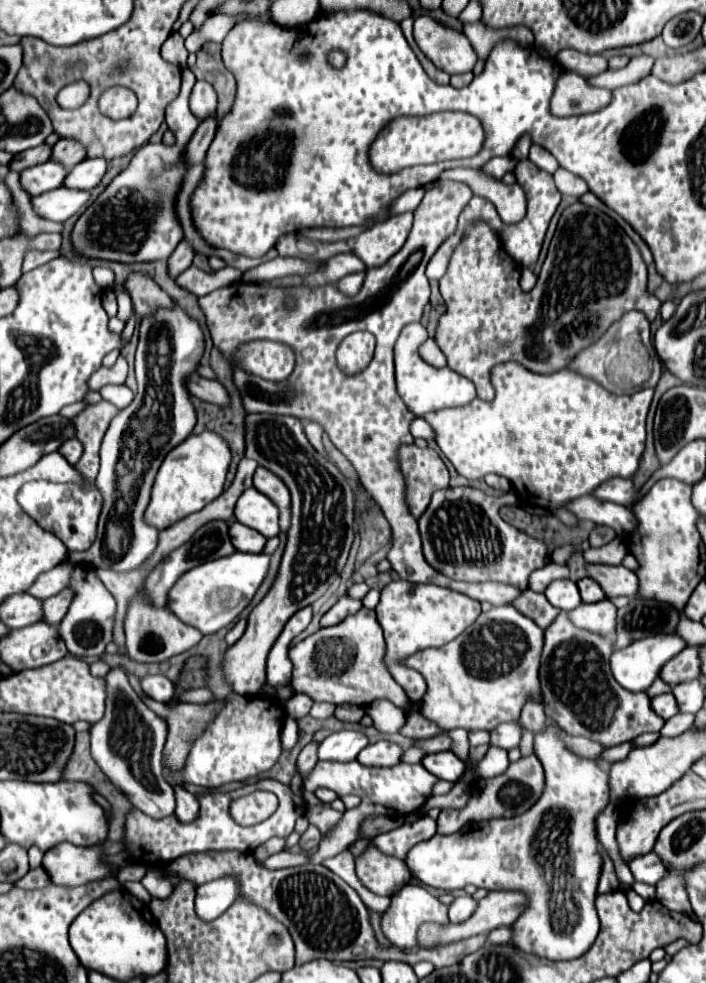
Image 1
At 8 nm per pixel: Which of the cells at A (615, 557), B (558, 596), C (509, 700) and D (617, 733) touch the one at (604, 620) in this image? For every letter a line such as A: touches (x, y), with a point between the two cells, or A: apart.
A: apart
B: touches (574, 608)
C: apart
D: touches (586, 629)

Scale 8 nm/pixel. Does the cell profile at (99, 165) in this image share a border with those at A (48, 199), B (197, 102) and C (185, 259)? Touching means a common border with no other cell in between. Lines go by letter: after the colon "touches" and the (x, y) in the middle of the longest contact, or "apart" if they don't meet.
A: touches (77, 188)
B: apart
C: apart

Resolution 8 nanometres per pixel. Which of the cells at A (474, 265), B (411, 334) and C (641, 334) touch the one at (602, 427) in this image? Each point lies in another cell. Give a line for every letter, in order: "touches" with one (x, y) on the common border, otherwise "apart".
A: touches (521, 366)
B: touches (449, 407)
C: touches (605, 387)

